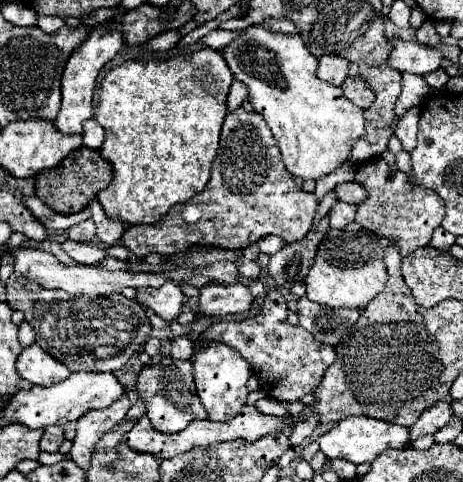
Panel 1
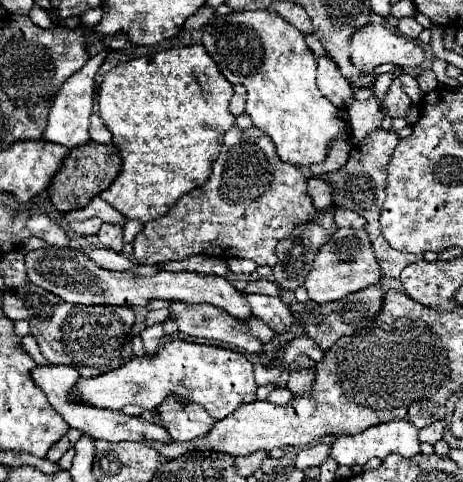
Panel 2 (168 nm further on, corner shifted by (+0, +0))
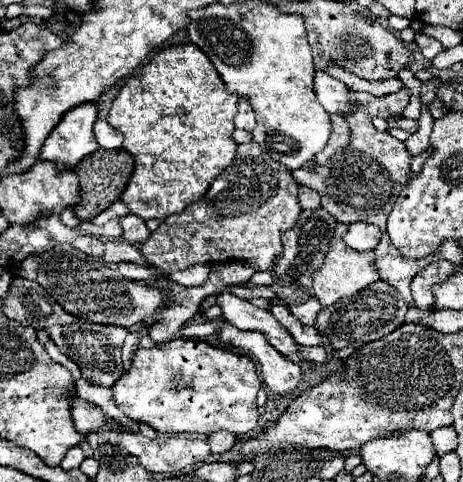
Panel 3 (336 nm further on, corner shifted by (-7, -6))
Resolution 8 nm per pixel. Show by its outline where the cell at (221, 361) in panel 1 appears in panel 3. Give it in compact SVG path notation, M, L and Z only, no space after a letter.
M175 338L163 346L155 346L151 350L137 348L133 356L133 364L129 374L121 376L121 380L113 386L113 396L117 406L135 422L149 424L157 432L201 432L213 434L219 430L227 430L233 436L253 434L259 430L259 412L255 404L255 396L261 388L255 362L247 356L215 348L209 342L195 338Z

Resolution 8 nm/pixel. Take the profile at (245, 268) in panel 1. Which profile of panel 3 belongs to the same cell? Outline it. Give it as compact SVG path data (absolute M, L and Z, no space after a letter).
M119 238L119 240L107 240L105 242L105 252L101 256L105 262L111 262L111 264L119 264L119 262L135 262L135 264L145 264L147 266L147 260L141 256L139 248L129 244L127 240Z

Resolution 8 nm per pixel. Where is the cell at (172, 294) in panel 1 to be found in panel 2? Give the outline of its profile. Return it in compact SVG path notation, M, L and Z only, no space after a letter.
M170 302L170 318L178 324L178 330L196 338L216 338L228 344L236 344L242 350L258 354L262 342L226 310L212 304L188 306L188 302Z

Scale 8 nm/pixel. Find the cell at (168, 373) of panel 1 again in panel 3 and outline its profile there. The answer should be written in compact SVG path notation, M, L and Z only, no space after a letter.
M225 430L215 432L215 434L211 434L211 436L207 438L207 444L211 446L211 452L213 452L213 454L225 454L225 452L231 452L233 446L235 446L235 442L237 442L235 436L229 434L229 432L225 432Z

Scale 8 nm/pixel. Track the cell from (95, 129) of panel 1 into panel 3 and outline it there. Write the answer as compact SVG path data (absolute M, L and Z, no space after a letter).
M97 120L95 126L93 126L93 130L95 130L95 138L97 138L97 142L99 142L101 148L105 148L105 150L121 148L121 144L123 144L123 134L121 134L119 130L115 130L109 122Z

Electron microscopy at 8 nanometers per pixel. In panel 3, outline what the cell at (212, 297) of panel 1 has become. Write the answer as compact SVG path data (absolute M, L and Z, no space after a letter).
M275 304L271 314L289 330L289 334L295 338L297 344L301 346L321 346L321 336L319 332L313 328L313 326L305 326L301 324L291 312L287 306L281 306L281 304Z

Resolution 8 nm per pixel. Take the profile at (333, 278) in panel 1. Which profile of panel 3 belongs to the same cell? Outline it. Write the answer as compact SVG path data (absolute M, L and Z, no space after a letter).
M337 224L335 236L331 238L325 260L323 260L321 268L313 274L313 294L321 306L331 306L341 298L355 296L359 290L363 290L365 286L379 280L379 274L375 270L375 252L373 250L355 252L355 250L347 248L347 244L343 244L345 232L347 232L347 224Z

